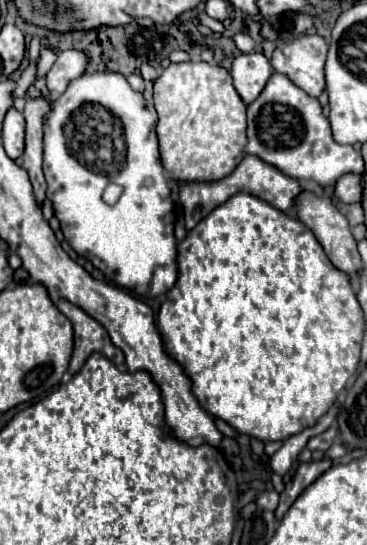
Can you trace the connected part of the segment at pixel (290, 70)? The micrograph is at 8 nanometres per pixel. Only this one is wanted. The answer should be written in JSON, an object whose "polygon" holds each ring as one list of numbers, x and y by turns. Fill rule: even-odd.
{"polygon":[[304,34,286,46,274,50,272,68,288,76,308,96,318,98,324,88,324,62,328,44,318,34]]}

